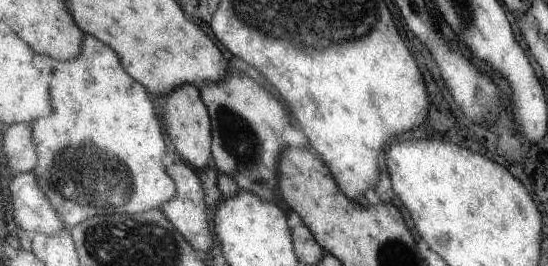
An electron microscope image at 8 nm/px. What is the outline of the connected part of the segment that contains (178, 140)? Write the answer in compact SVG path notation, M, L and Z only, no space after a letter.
M182 83L182 86L177 86L177 89L168 94L162 111L168 138L173 142L182 160L196 168L206 167L208 162L212 162L213 156L213 125L206 107L205 102L201 99L198 86Z

